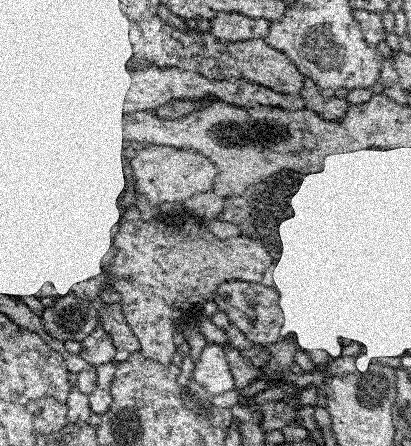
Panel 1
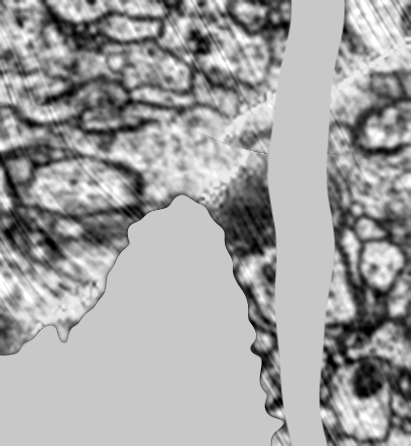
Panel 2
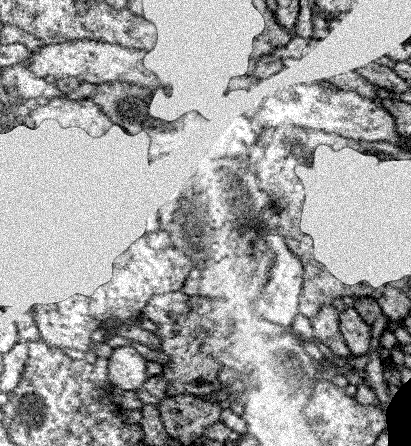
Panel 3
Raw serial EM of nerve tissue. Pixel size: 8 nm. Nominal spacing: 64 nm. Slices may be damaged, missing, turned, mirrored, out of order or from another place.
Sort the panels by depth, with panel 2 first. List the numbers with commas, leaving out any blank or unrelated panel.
2, 1, 3

